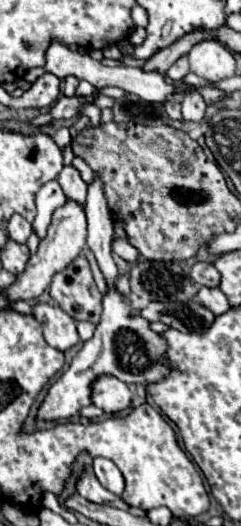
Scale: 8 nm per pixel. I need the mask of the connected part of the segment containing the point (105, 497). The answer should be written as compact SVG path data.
M87 471L81 475L81 479L77 481L77 493L91 503L103 503L103 505L111 505L117 509L129 509L129 505L121 497L113 495L105 487L101 487L101 483L93 475L93 471Z

